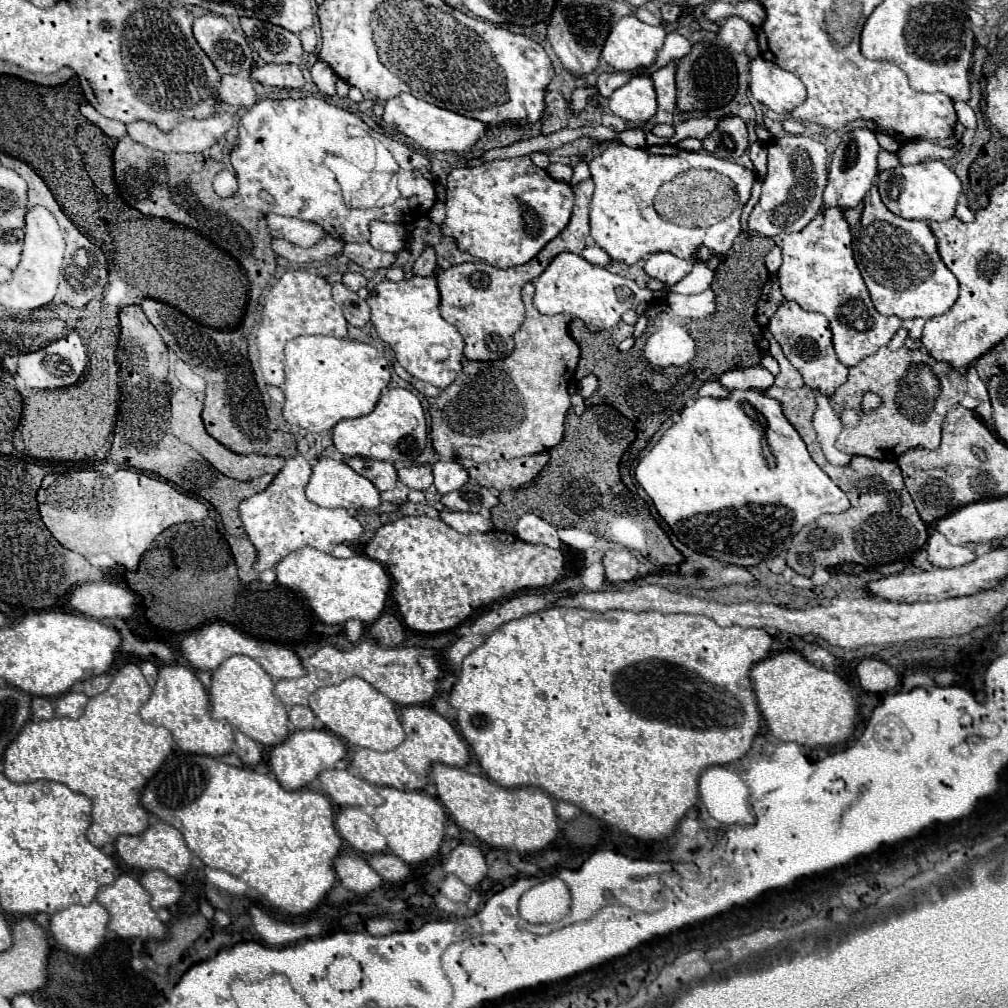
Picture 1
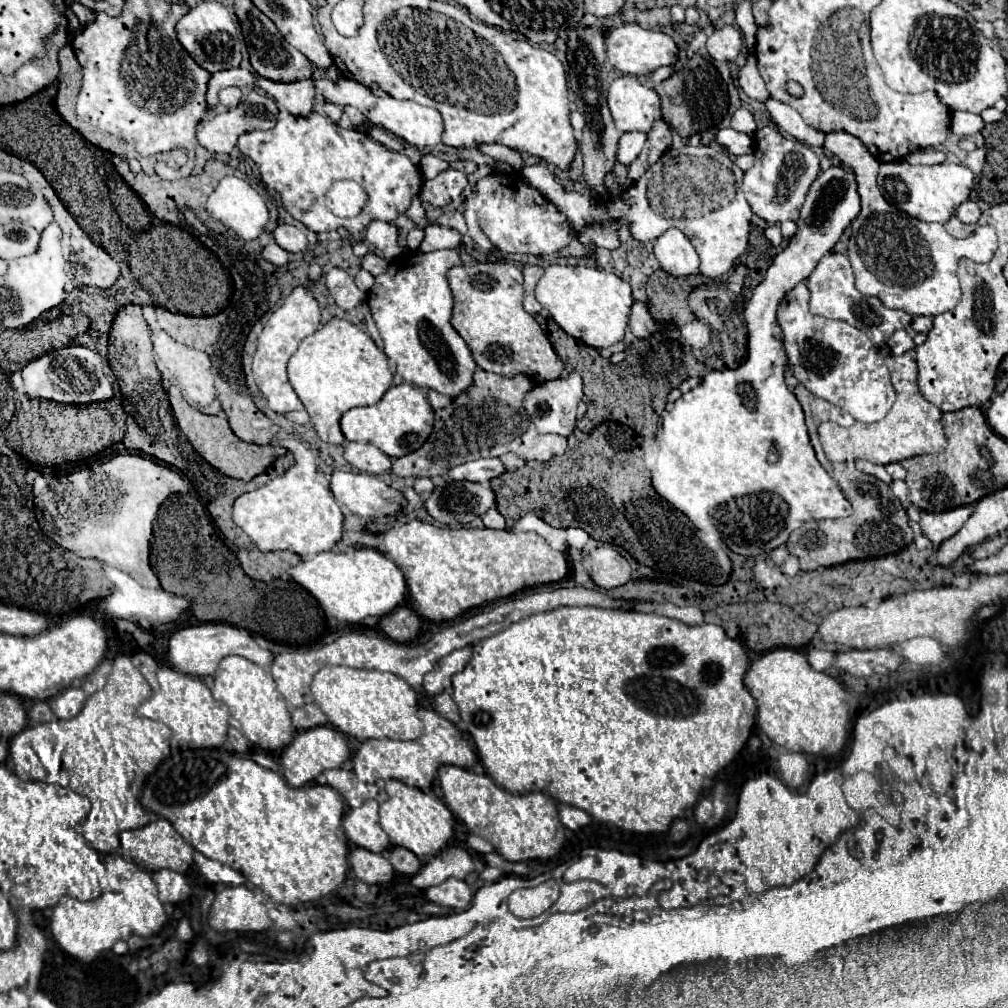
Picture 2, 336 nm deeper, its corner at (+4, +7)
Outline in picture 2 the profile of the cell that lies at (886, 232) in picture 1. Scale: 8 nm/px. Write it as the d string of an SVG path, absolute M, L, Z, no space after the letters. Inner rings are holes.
M829 132L825 138L825 148L829 152L833 152L843 162L843 166L855 174L857 192L861 196L861 212L851 222L853 234L849 238L849 252L847 252L851 266L853 266L853 272L855 272L857 290L865 296L877 296L887 308L903 310L911 316L937 316L937 314L943 314L951 308L955 308L957 300L961 298L959 280L955 276L959 258L967 256L967 258L977 260L977 262L983 262L983 260L989 262L997 250L995 230L991 226L979 226L977 232L973 232L969 238L957 240L957 238L947 234L943 224L927 224L927 222L921 222L917 218L911 218L905 212L887 204L887 200L881 196L877 182L875 182L877 172L879 172L879 162L867 152L867 148L863 146L863 142L859 138L851 136L847 132Z

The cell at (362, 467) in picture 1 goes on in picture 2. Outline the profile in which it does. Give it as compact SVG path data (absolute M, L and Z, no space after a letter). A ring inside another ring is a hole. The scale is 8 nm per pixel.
M349 442L345 446L345 460L359 472L367 474L383 474L391 468L389 456L385 456L379 448L373 444L359 444L359 442Z

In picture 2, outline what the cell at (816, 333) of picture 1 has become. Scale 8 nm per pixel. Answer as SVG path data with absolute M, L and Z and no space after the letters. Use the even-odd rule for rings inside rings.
M797 284L779 304L777 322L783 330L783 346L793 376L815 396L841 406L859 422L879 422L895 402L889 370L883 354L855 326L839 320L827 320L809 312L807 284Z

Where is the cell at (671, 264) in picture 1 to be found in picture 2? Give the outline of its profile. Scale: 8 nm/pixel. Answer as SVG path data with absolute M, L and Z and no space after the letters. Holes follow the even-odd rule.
M669 228L655 240L655 258L673 276L699 274L699 256L689 238L679 228Z

